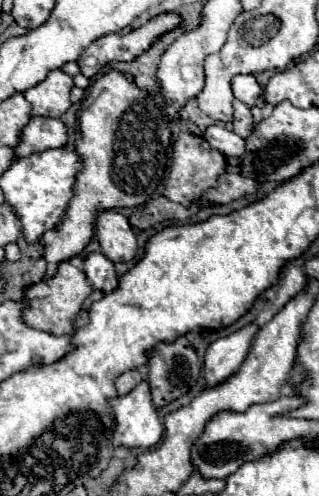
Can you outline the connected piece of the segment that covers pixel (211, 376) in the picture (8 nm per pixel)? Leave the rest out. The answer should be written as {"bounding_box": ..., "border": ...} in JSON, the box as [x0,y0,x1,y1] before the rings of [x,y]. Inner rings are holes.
{"bounding_box":[204,322,258,386],"border":[[[252,322],[240,330],[236,330],[230,336],[224,336],[210,344],[204,356],[204,378],[208,386],[216,386],[224,382],[228,376],[232,376],[240,364],[244,362],[254,334],[258,332],[258,324]]]}

